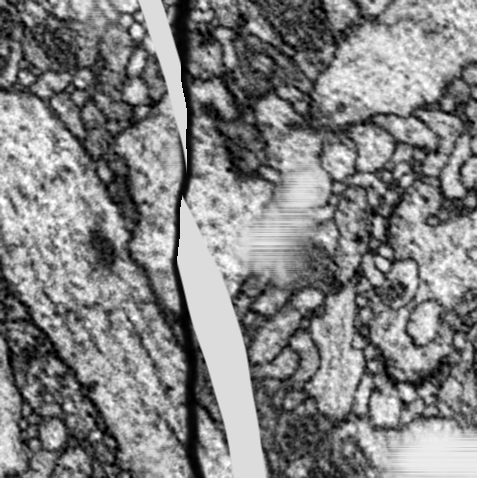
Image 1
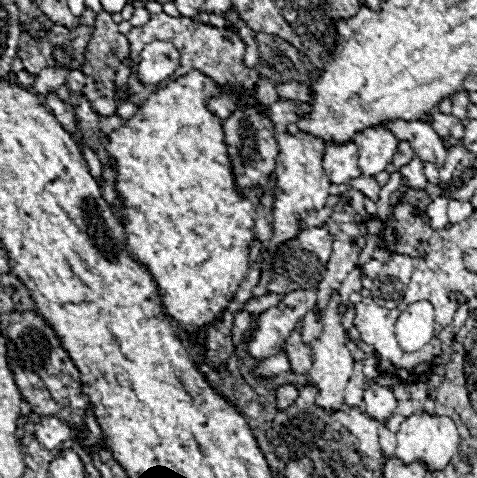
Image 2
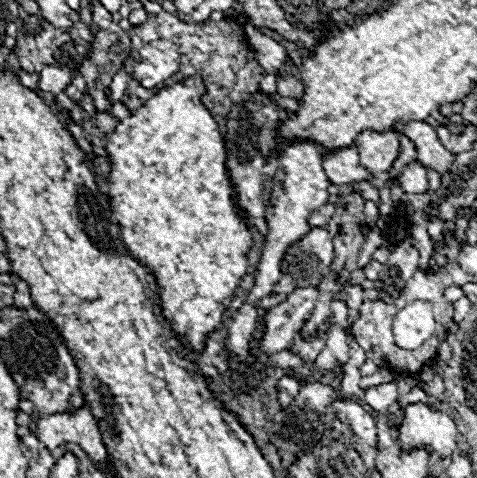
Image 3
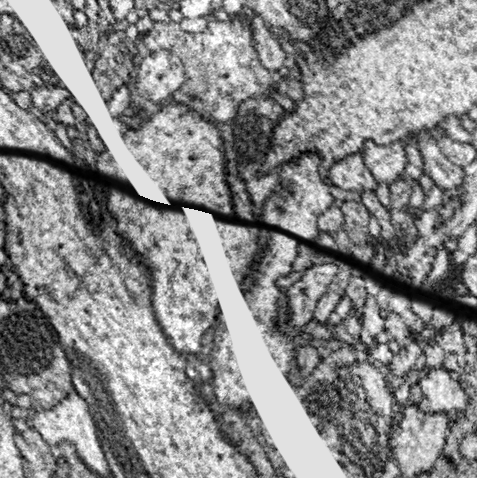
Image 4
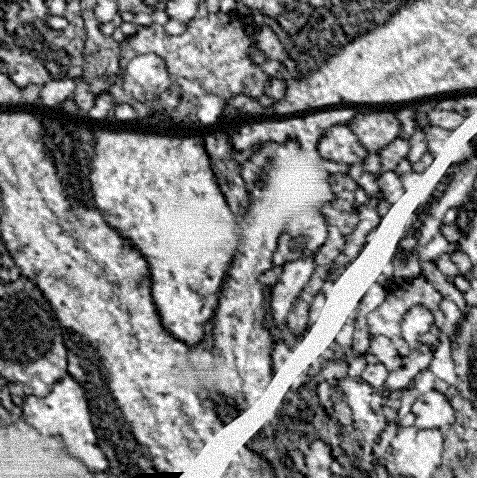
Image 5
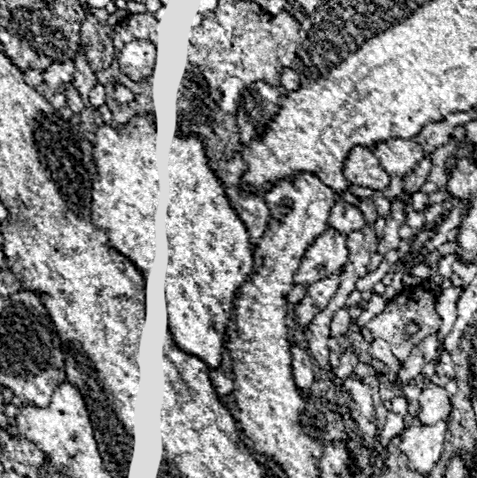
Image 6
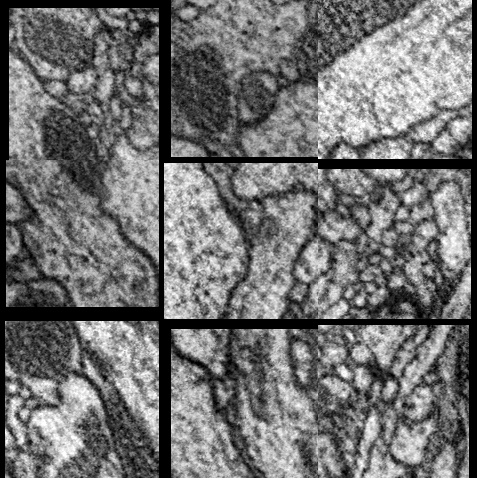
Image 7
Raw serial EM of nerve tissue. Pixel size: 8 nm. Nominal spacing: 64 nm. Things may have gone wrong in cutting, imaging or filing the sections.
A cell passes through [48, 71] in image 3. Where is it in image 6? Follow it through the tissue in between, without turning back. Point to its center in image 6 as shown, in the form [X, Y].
[55, 76]

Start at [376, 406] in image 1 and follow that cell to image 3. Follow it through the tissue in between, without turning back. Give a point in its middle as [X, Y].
[383, 398]

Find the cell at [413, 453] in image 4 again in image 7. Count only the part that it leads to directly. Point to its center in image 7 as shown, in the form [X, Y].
[410, 445]

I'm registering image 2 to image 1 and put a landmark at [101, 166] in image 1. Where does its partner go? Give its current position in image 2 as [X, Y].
[95, 166]

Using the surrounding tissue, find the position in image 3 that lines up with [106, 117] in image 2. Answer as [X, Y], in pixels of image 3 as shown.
[106, 117]

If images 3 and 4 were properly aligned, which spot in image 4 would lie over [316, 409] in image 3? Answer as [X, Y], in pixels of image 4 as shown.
[335, 385]

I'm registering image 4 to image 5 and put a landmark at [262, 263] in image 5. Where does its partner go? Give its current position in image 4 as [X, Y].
[285, 266]

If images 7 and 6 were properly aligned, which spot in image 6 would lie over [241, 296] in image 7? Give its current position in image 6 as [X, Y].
[243, 294]

